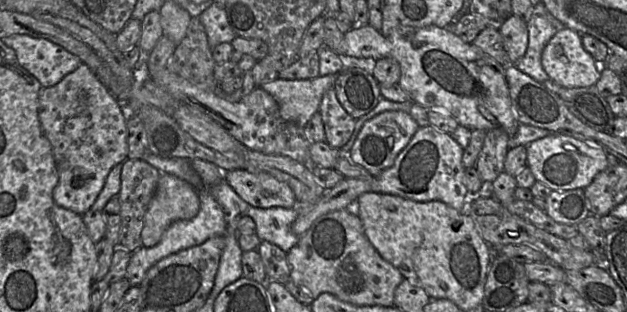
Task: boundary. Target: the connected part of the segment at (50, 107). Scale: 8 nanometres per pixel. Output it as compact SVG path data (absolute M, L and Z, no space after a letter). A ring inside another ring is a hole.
M80 64L57 84L39 93L38 117L49 140L58 171L58 183L53 190L54 202L65 209L83 215L94 204L111 169L128 159L127 113L118 101L85 64Z

